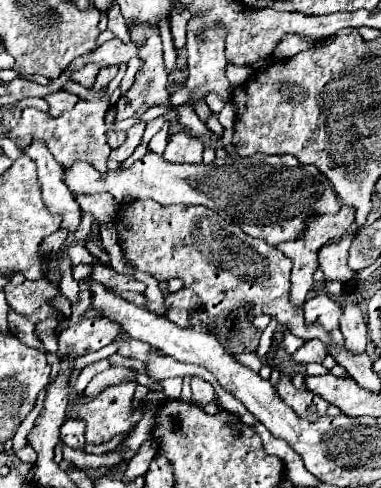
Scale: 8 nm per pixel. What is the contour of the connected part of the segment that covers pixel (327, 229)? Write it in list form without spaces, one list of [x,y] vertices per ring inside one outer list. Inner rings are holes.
[[[343,204],[341,210],[339,210],[335,216],[315,216],[315,218],[309,218],[309,220],[305,222],[305,232],[303,232],[303,236],[299,236],[299,238],[295,238],[295,240],[281,242],[281,244],[277,246],[287,258],[293,260],[291,298],[293,298],[293,304],[295,304],[295,306],[301,306],[301,304],[305,302],[305,296],[307,296],[309,288],[311,288],[313,282],[315,282],[315,280],[313,280],[313,274],[315,274],[315,270],[319,268],[319,262],[317,262],[317,252],[319,252],[319,248],[321,248],[325,242],[343,236],[343,234],[351,228],[353,222],[355,222],[355,208]]]

